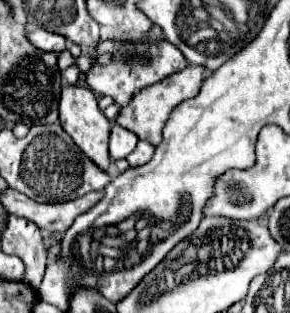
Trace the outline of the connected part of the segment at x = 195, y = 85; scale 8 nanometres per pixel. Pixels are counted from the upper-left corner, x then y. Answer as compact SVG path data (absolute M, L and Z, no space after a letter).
M187 66L183 72L175 72L171 74L167 80L161 80L153 86L147 86L143 90L139 90L131 102L127 106L123 106L115 118L115 124L127 128L129 132L133 132L139 140L145 140L149 144L159 144L161 142L161 130L165 126L165 122L169 120L171 112L175 106L179 106L183 100L193 98L199 94L201 82L203 82L203 66Z

